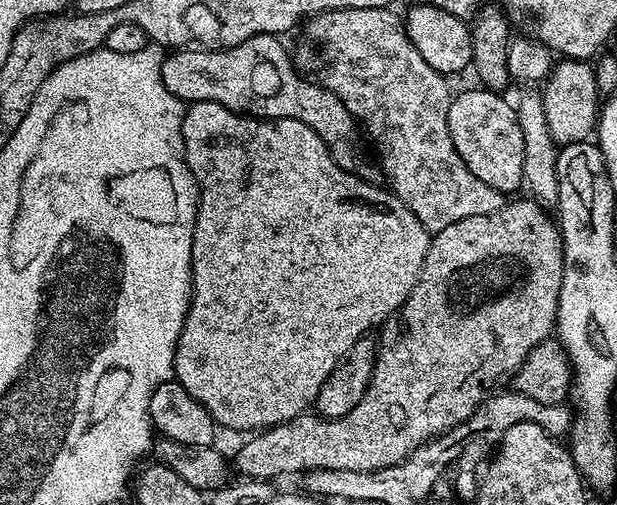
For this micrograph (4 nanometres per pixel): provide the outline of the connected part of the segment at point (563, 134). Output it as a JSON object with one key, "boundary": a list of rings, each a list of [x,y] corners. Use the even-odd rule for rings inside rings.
{"boundary":[[[561,59],[549,71],[543,82],[543,111],[547,115],[547,127],[554,141],[561,147],[577,147],[594,136],[599,116],[599,94],[597,91],[597,71],[589,61]]]}

